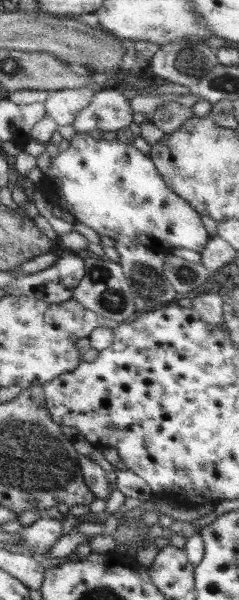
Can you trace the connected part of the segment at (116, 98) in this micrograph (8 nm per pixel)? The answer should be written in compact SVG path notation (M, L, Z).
M98 89L95 100L80 117L77 117L74 127L78 133L90 133L95 130L101 133L118 132L129 127L131 121L133 115L129 101L118 90Z

